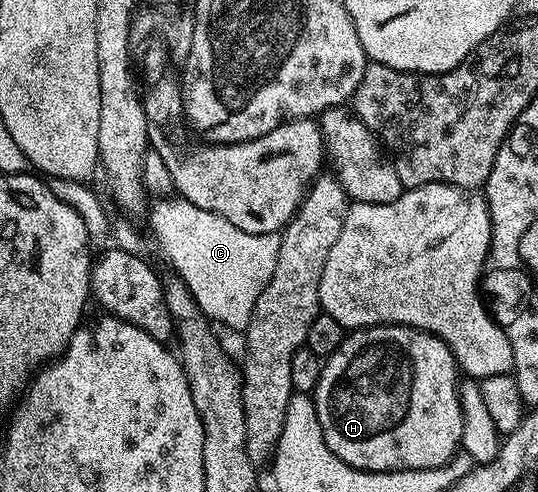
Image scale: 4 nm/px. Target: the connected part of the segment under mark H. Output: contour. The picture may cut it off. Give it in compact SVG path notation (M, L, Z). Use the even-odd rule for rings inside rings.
M370 325L367 329L352 330L338 349L324 358L319 383L311 396L319 415L319 427L323 427L323 439L327 439L327 447L331 447L331 451L335 451L335 455L339 455L343 463L368 473L398 473L408 469L434 469L446 465L459 452L463 435L463 417L457 398L458 384L457 361L453 358L453 352L447 347L447 343L440 341L436 333L424 333L421 329L412 329L409 325Z

